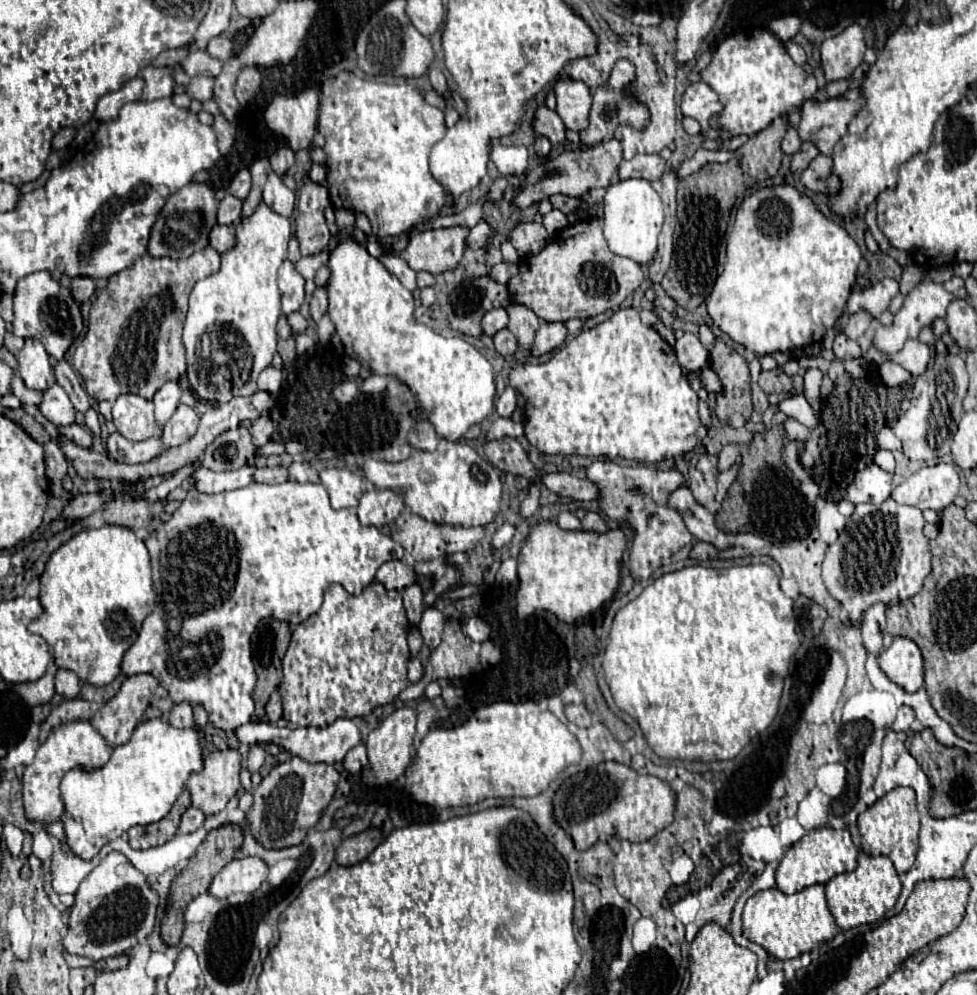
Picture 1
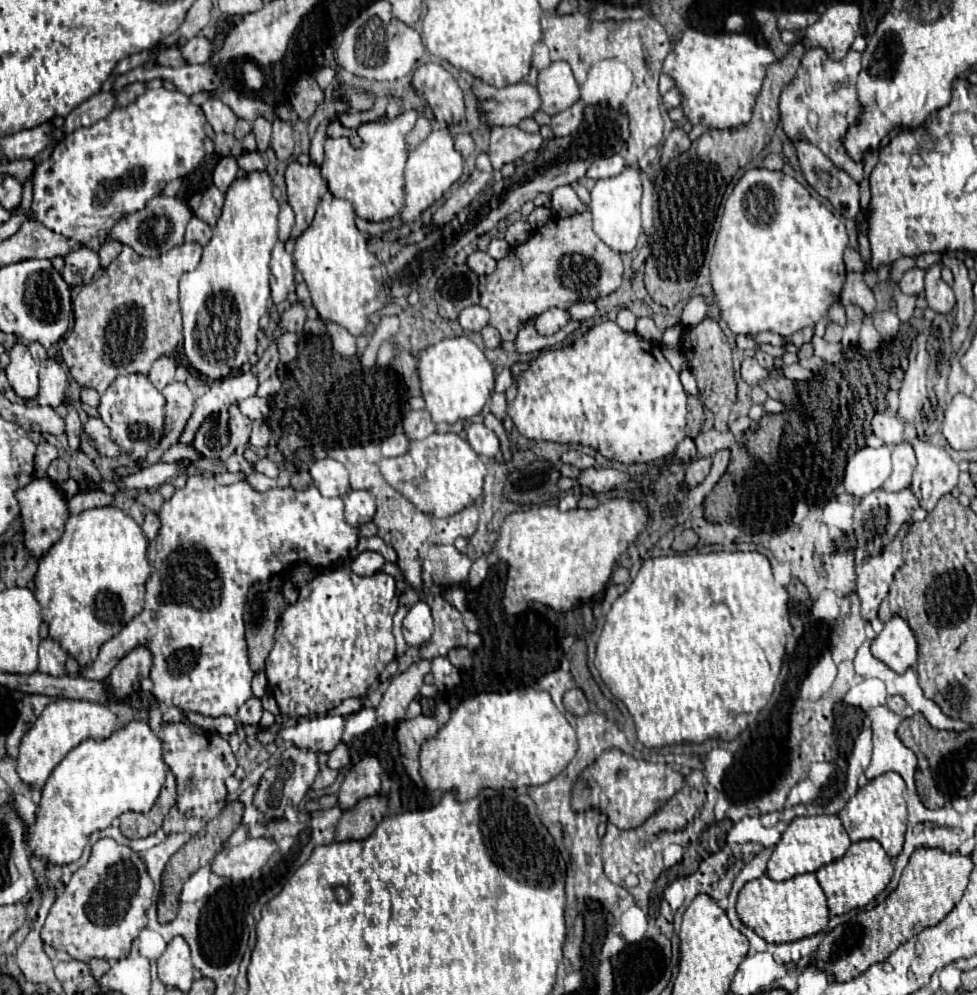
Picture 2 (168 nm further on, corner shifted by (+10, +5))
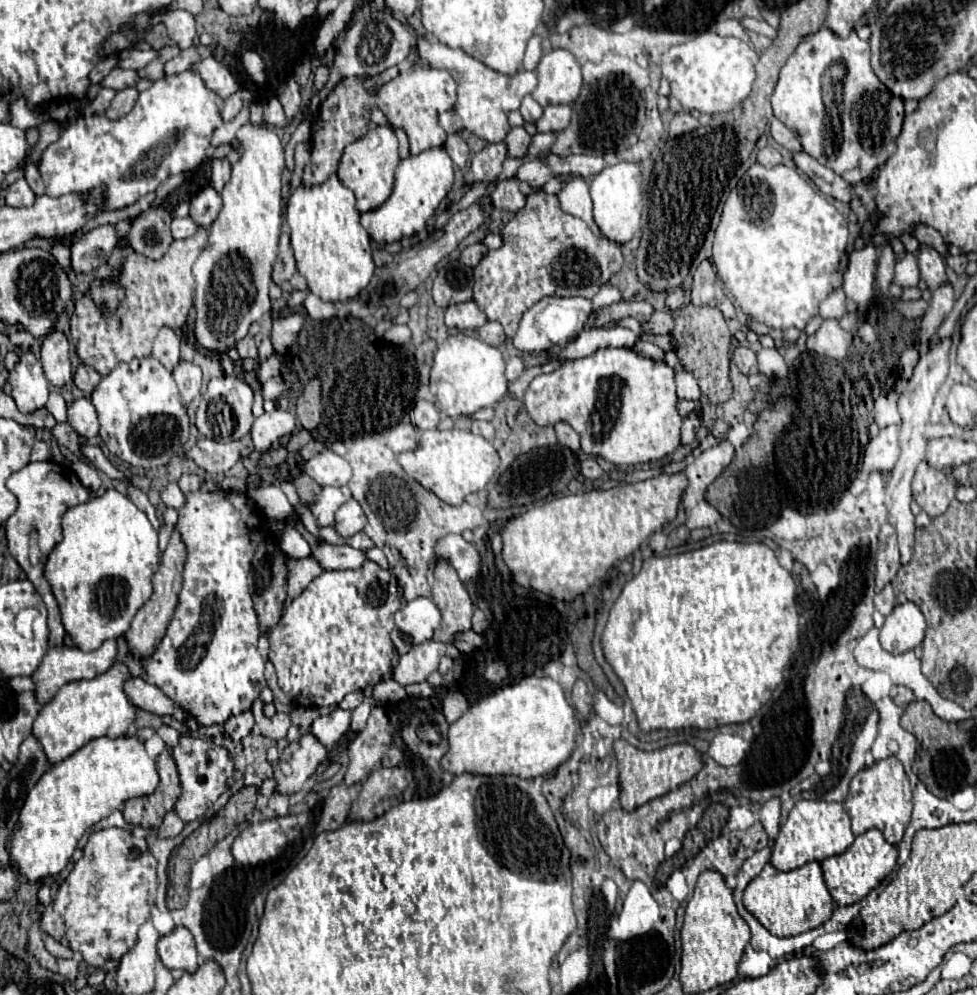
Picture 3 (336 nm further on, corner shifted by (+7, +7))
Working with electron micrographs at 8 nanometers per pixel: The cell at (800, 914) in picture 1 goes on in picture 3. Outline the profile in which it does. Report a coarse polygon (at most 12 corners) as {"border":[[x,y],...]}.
{"border":[[767,863],[743,903],[777,937],[833,913],[821,865]]}

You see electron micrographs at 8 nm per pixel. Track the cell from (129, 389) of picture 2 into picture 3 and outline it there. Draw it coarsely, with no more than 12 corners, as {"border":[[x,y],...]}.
{"border":[[157,359],[119,363],[91,393],[111,455],[155,469],[189,415]]}

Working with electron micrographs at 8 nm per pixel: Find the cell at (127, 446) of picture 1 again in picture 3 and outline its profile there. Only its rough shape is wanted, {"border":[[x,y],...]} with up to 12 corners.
{"border":[[85,397],[67,407],[67,423],[85,439],[99,433],[95,407]]}

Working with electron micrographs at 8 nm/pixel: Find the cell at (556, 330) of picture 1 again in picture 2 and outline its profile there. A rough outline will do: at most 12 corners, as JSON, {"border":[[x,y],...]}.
{"border":[[564,309],[544,311],[534,319],[536,331],[554,335],[568,323]]}

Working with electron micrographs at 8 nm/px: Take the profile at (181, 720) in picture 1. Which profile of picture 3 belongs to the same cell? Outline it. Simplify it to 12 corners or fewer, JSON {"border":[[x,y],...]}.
{"border":[[207,739],[171,751],[181,777],[175,813],[199,819],[225,791],[233,759]]}

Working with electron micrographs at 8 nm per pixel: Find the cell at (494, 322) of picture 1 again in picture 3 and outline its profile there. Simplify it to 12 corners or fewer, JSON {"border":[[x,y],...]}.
{"border":[[475,301],[445,309],[449,329],[479,329],[487,317]]}

